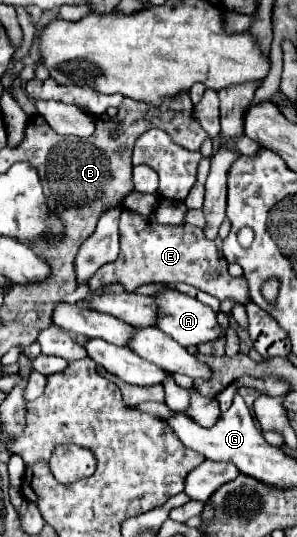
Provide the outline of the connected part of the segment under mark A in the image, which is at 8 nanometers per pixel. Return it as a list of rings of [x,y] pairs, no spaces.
[[[165,290],[159,296],[155,296],[157,306],[159,306],[159,318],[157,318],[157,328],[161,328],[167,336],[171,336],[175,342],[179,342],[181,346],[189,348],[189,346],[199,346],[203,342],[215,342],[223,336],[223,330],[217,322],[217,314],[201,304],[199,300],[187,298],[181,292],[175,290]]]

